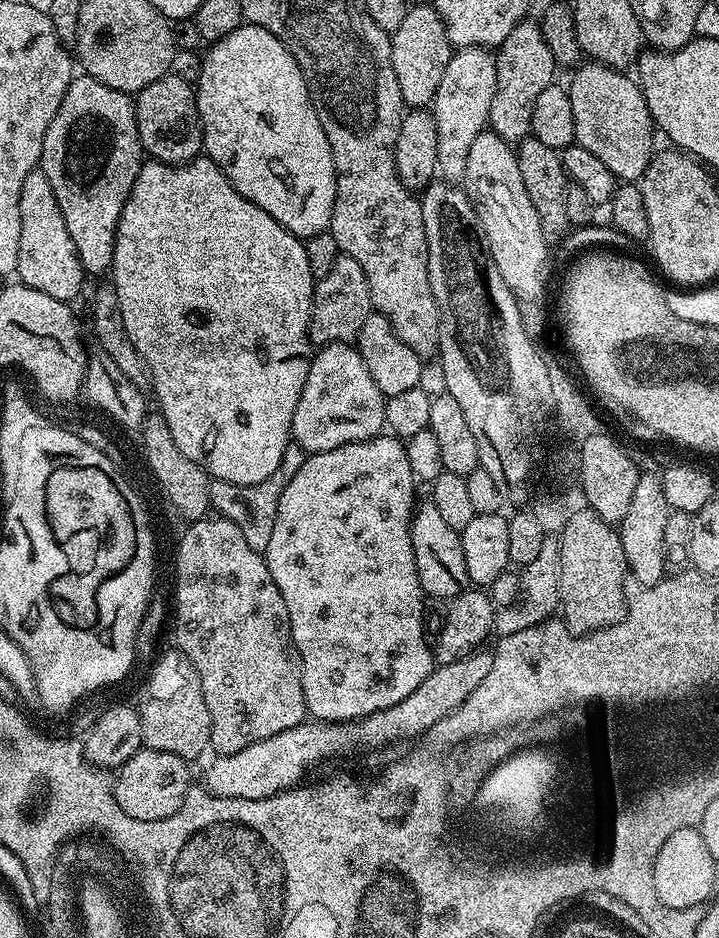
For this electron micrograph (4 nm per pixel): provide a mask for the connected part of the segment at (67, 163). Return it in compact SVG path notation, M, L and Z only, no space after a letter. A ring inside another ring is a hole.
M87 74L73 78L62 98L62 106L58 106L58 114L54 114L54 122L50 122L50 130L46 130L38 166L46 178L50 178L50 186L54 186L54 198L58 198L62 218L66 218L66 230L70 230L70 238L74 238L85 273L107 273L111 269L118 222L141 163L142 149L133 97Z

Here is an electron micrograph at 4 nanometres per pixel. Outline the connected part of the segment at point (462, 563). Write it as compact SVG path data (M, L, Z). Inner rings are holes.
M431 502L417 503L412 513L412 545L420 588L425 597L433 596L451 602L469 587L466 554L462 554L460 533L442 519L442 510Z

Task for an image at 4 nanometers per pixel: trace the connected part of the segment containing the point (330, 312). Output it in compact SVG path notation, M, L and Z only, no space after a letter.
M341 254L330 270L315 281L312 289L312 321L308 334L316 346L343 344L355 341L362 330L362 322L371 316L374 309L370 302L370 288L366 286L366 274L354 258Z

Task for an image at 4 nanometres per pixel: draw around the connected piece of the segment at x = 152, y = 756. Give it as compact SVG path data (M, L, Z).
M141 746L115 773L114 793L117 804L132 818L169 818L180 806L190 791L192 776L188 773L189 761L178 754Z

